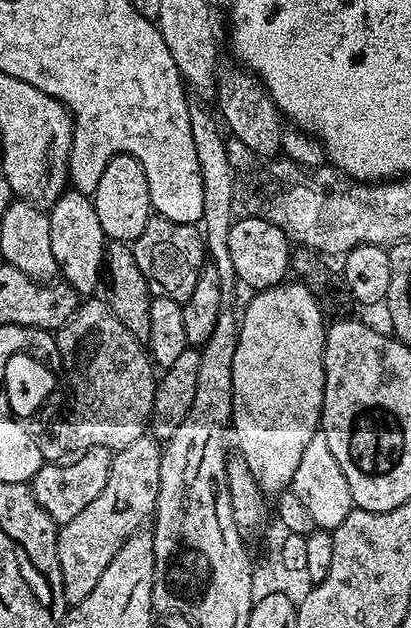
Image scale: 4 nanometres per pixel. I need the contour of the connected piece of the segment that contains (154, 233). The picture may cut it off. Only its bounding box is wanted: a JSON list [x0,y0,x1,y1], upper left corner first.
[133,214,208,303]

